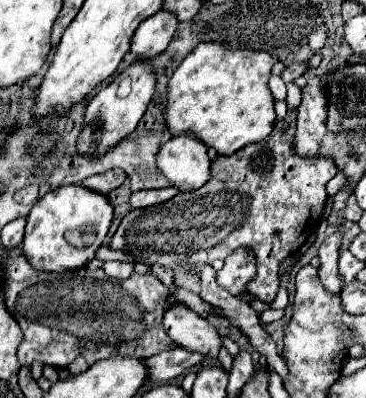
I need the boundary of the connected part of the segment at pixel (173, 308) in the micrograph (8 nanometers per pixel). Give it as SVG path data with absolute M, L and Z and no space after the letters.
M170 304L168 312L164 312L162 324L168 336L186 350L208 354L212 358L218 356L218 350L222 346L218 330L186 304Z

